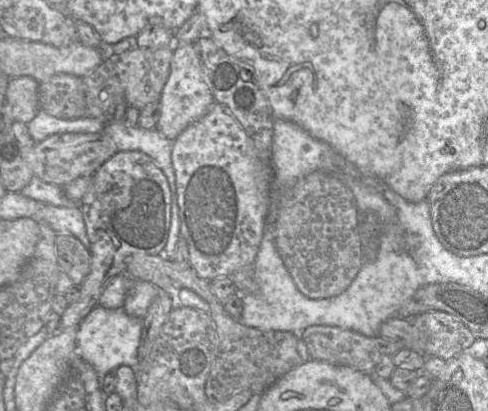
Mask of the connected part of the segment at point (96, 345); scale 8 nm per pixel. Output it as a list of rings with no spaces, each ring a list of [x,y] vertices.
[[[97,304],[79,324],[76,335],[78,355],[93,366],[99,377],[101,388],[106,373],[114,372],[121,365],[131,368],[139,365],[137,351],[143,320],[129,316],[124,308],[107,309]]]

